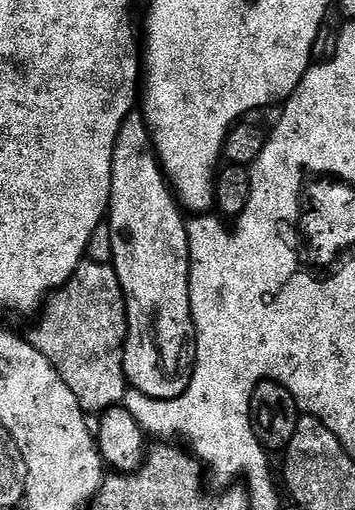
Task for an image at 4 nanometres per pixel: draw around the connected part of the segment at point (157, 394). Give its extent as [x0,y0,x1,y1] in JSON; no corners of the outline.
[108,112,196,398]

